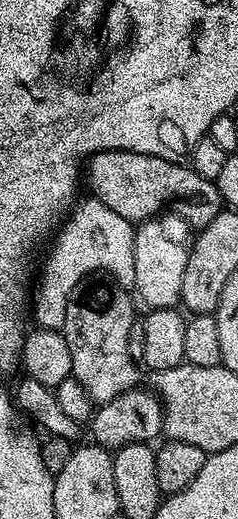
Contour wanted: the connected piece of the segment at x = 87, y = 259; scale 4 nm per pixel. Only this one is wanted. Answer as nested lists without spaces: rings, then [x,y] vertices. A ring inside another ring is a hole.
[[[87,199],[72,213],[72,218],[64,225],[64,230],[56,237],[56,246],[44,265],[44,278],[40,281],[40,298],[36,301],[36,317],[46,329],[63,330],[63,314],[68,298],[80,288],[89,275],[107,275],[120,288],[135,290],[134,279],[134,239],[136,229],[133,222],[122,219],[118,211],[110,211],[106,203]],[[87,273],[92,273],[88,274]],[[84,277],[84,278],[83,278]],[[56,313],[56,317],[52,317]]]

